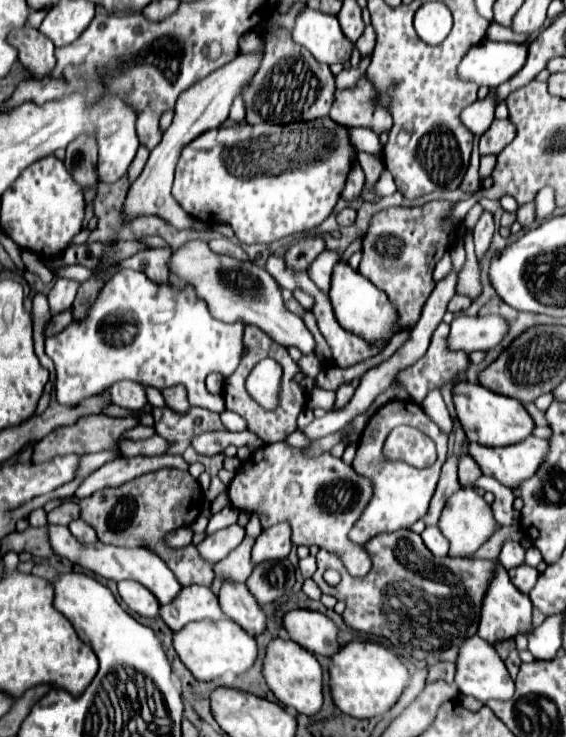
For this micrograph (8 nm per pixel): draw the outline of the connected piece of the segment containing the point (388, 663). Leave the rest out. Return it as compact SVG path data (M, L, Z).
M377 641L347 642L333 656L329 666L329 692L333 704L353 718L385 716L409 682L409 672L398 655Z

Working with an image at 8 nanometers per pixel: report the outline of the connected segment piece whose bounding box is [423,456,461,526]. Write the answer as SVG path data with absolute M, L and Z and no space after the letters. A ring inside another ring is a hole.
M455 456L447 458L447 462L443 464L443 470L441 470L441 480L437 484L437 490L433 494L433 500L431 500L431 506L429 506L429 512L423 516L423 522L425 526L433 526L437 524L439 520L439 514L447 502L447 498L451 494L455 494L461 486L459 486L459 480L457 480L457 460Z

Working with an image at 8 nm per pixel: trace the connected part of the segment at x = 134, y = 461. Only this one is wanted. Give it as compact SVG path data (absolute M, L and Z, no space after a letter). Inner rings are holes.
M161 454L161 456L135 456L135 458L117 458L107 464L103 464L99 470L95 470L91 476L87 476L81 486L75 492L75 498L87 498L97 490L103 490L107 486L121 486L123 482L129 482L137 476L143 476L147 472L159 470L159 468L179 468L187 470L187 462L183 456L175 454Z

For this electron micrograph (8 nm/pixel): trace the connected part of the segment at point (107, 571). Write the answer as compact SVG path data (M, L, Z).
M49 524L49 540L51 546L55 550L55 554L65 556L67 560L71 560L73 564L79 564L81 568L95 572L103 578L111 578L115 582L119 580L135 580L139 584L143 584L157 600L159 604L169 604L173 602L173 598L177 596L177 592L181 590L181 584L177 582L177 578L173 576L173 572L167 568L167 564L153 552L149 552L147 548L119 548L119 546L107 546L107 544L83 544L77 542L75 536L69 532L67 526L53 526Z

